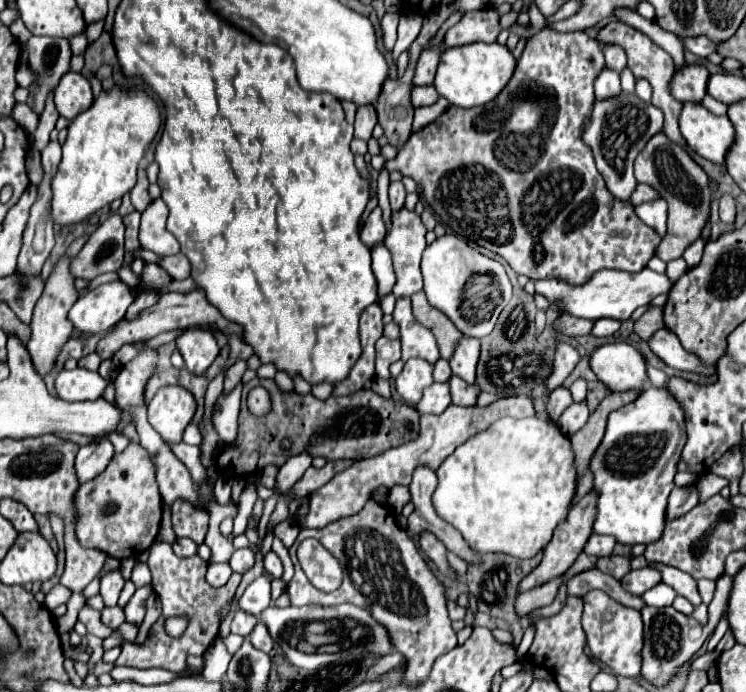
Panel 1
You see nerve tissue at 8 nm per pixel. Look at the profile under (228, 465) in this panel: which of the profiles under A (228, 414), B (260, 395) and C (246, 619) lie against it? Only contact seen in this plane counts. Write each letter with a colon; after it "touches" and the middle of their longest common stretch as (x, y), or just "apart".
A: touches (237, 418)
B: touches (269, 400)
C: apart

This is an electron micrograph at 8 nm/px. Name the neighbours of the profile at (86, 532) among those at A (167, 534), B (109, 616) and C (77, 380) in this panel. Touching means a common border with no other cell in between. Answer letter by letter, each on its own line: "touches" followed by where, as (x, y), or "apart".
A: touches (161, 520)
B: apart
C: apart

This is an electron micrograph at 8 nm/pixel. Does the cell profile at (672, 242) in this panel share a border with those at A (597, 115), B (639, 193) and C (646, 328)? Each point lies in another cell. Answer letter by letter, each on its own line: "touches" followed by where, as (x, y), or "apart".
A: touches (638, 154)
B: touches (651, 187)
C: apart

